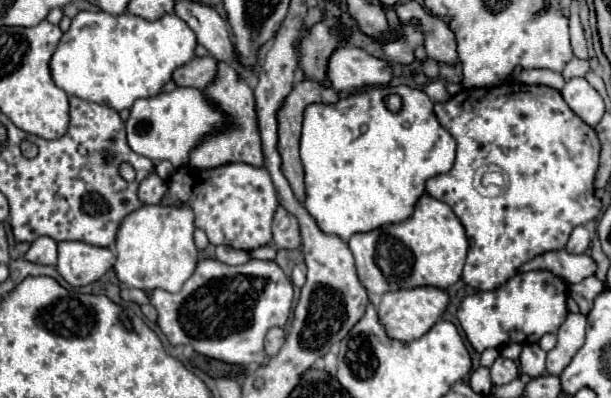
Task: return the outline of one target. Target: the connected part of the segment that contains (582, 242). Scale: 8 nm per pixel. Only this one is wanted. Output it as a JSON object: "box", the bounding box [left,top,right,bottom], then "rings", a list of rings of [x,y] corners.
{"box":[566,226,592,254],"rings":[[[578,226],[578,228],[574,228],[574,232],[570,234],[570,240],[568,240],[568,244],[566,244],[566,250],[572,252],[572,254],[582,254],[582,252],[588,250],[590,238],[592,238],[590,228],[588,228],[588,226]]]}

